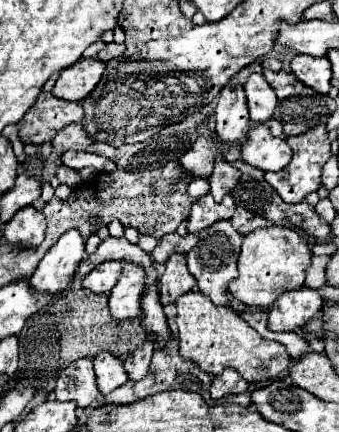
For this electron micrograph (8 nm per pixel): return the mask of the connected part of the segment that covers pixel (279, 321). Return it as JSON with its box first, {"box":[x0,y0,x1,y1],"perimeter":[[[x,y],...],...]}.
{"box":[268,288,322,332],"perimeter":[[[298,288],[286,294],[280,294],[280,298],[270,306],[270,318],[268,318],[268,330],[272,332],[294,332],[310,322],[316,312],[322,310],[322,298],[318,290],[312,288]]]}

